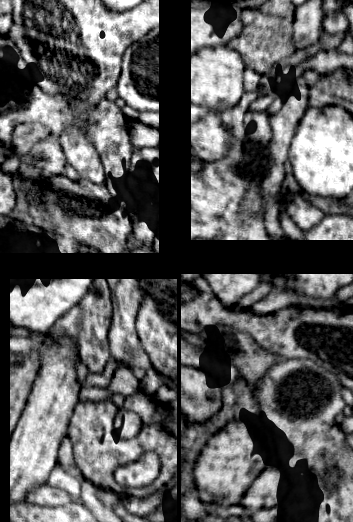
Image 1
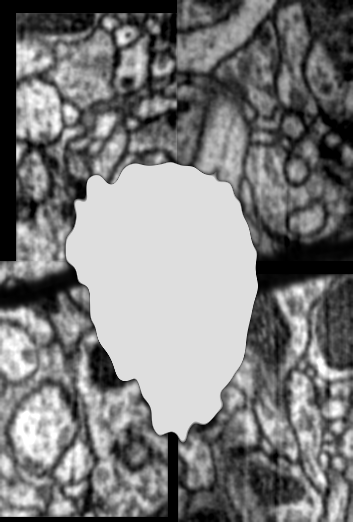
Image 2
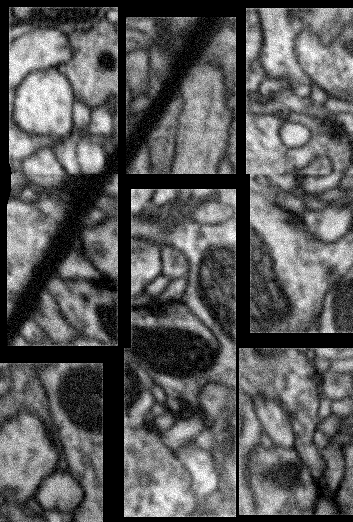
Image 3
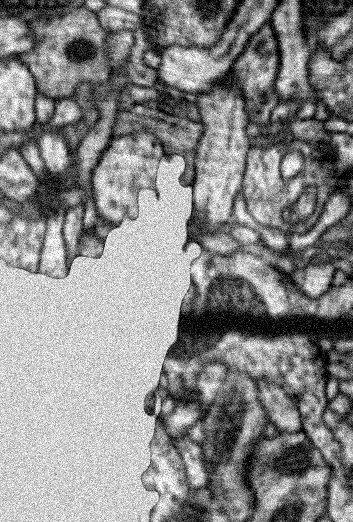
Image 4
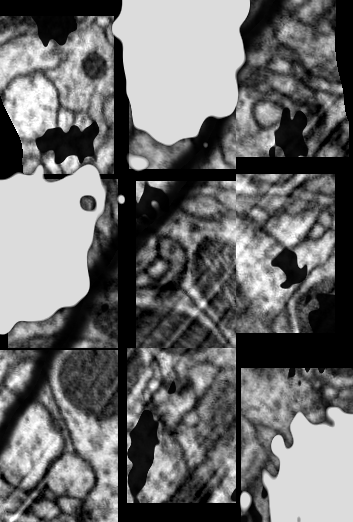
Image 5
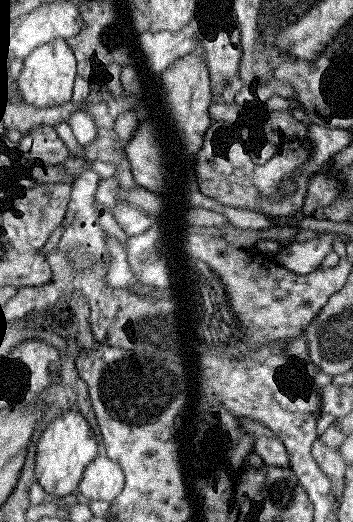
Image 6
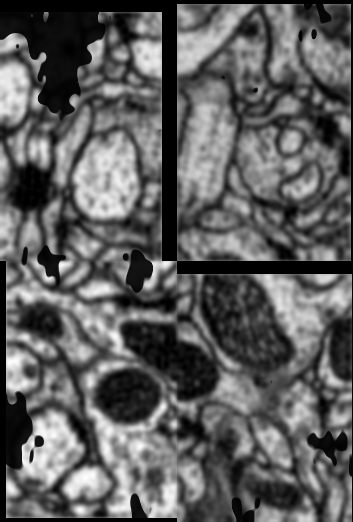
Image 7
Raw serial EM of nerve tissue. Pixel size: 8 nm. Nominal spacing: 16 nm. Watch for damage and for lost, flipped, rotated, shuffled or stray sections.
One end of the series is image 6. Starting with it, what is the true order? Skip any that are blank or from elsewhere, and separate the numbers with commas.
6, 5, 4, 3, 7, 1, 2

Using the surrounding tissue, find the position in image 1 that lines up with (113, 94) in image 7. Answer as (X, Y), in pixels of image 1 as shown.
(328, 66)

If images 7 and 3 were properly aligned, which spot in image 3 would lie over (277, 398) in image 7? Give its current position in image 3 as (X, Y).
(274, 371)

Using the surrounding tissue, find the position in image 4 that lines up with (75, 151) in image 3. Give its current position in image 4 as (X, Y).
(39, 146)

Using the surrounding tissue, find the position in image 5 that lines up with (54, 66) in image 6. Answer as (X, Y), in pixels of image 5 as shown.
(34, 98)

